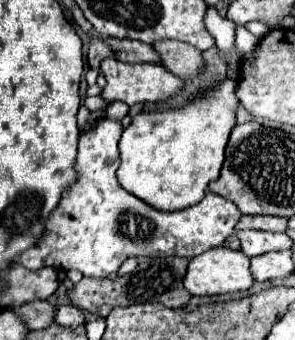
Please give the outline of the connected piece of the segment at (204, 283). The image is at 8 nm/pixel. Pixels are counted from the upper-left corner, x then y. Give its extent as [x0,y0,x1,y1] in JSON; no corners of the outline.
[183,245,253,295]

